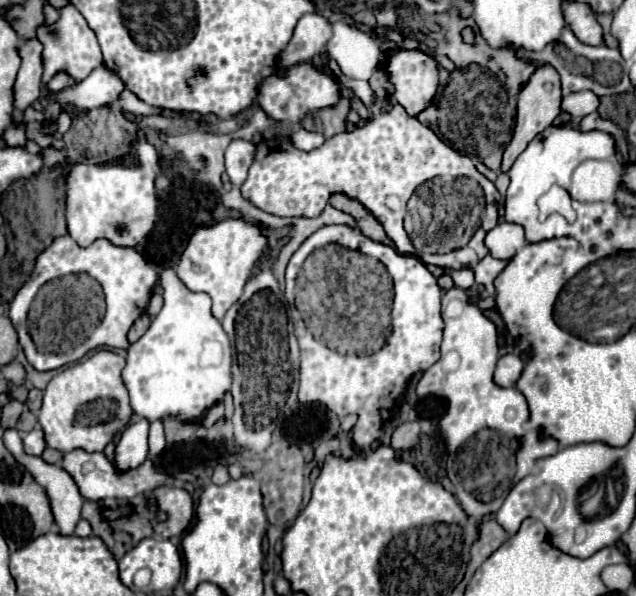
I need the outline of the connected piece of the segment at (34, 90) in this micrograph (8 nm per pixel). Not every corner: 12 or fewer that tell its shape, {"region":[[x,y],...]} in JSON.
{"region":[[38,38],[20,46],[16,108],[30,108],[40,96],[44,74]]}

